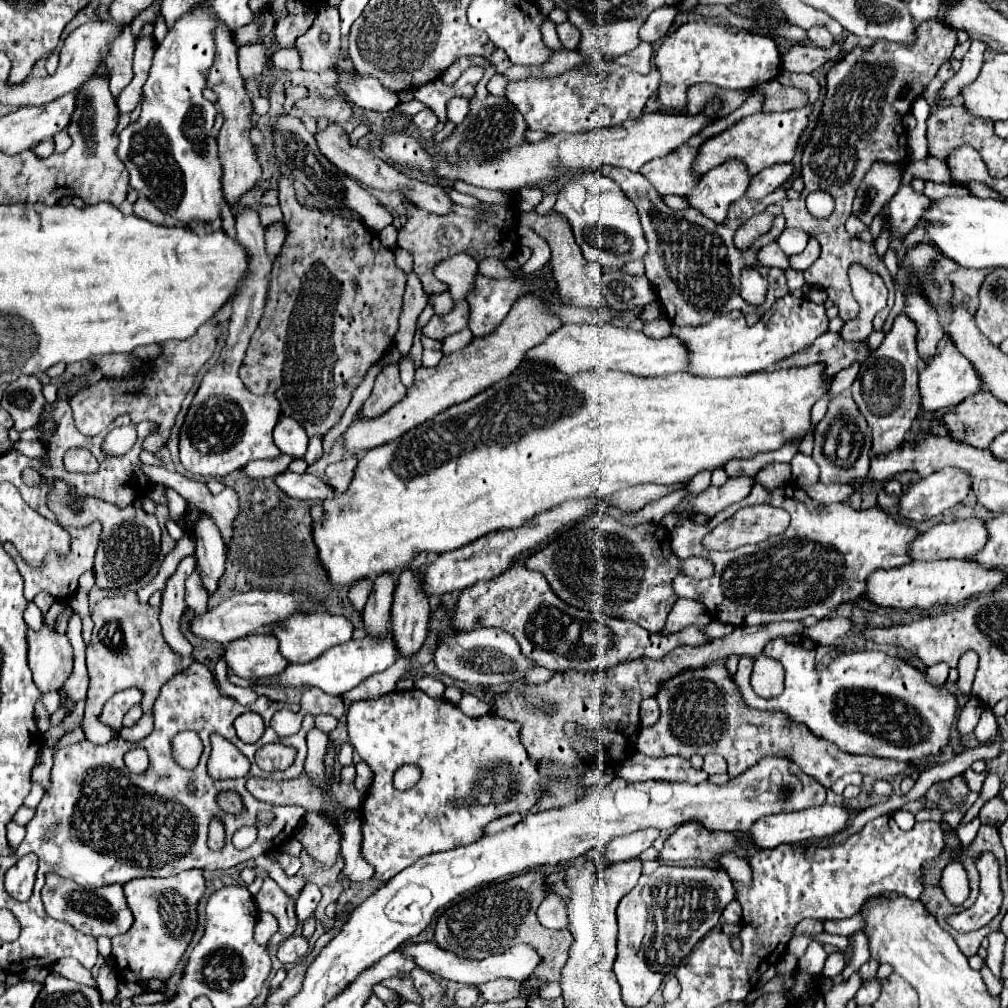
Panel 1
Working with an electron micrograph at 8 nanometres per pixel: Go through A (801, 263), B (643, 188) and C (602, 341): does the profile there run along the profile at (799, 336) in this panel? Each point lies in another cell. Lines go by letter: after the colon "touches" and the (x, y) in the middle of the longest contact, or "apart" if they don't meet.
A: apart
B: touches (729, 312)
C: touches (685, 347)

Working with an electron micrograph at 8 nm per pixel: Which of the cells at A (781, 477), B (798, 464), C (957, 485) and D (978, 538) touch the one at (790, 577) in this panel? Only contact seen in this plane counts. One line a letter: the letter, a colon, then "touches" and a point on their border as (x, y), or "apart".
A: touches (771, 490)
B: touches (797, 485)
C: touches (908, 521)
D: touches (911, 546)

